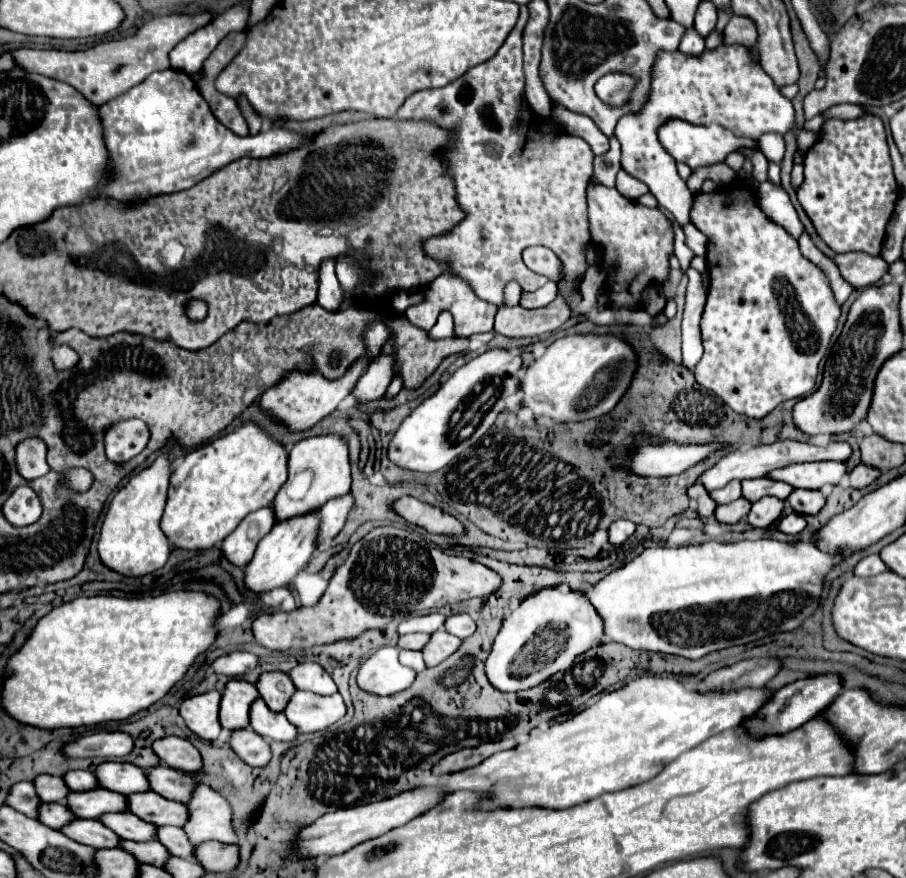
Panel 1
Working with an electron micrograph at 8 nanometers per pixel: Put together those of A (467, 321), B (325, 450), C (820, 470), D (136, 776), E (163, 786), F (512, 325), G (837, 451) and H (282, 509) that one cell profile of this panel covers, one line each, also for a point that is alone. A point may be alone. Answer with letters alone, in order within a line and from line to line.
A
B H
C
D
E
F
G

